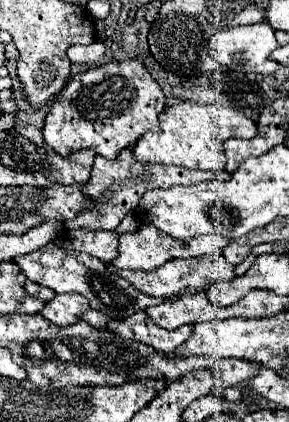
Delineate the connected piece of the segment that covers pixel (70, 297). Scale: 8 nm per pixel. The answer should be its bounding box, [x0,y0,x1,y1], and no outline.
[41,294,89,326]

